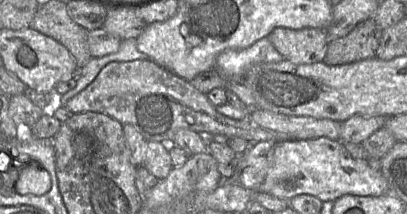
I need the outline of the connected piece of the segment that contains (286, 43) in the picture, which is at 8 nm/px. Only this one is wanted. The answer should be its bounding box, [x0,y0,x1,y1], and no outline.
[268,27,329,64]

